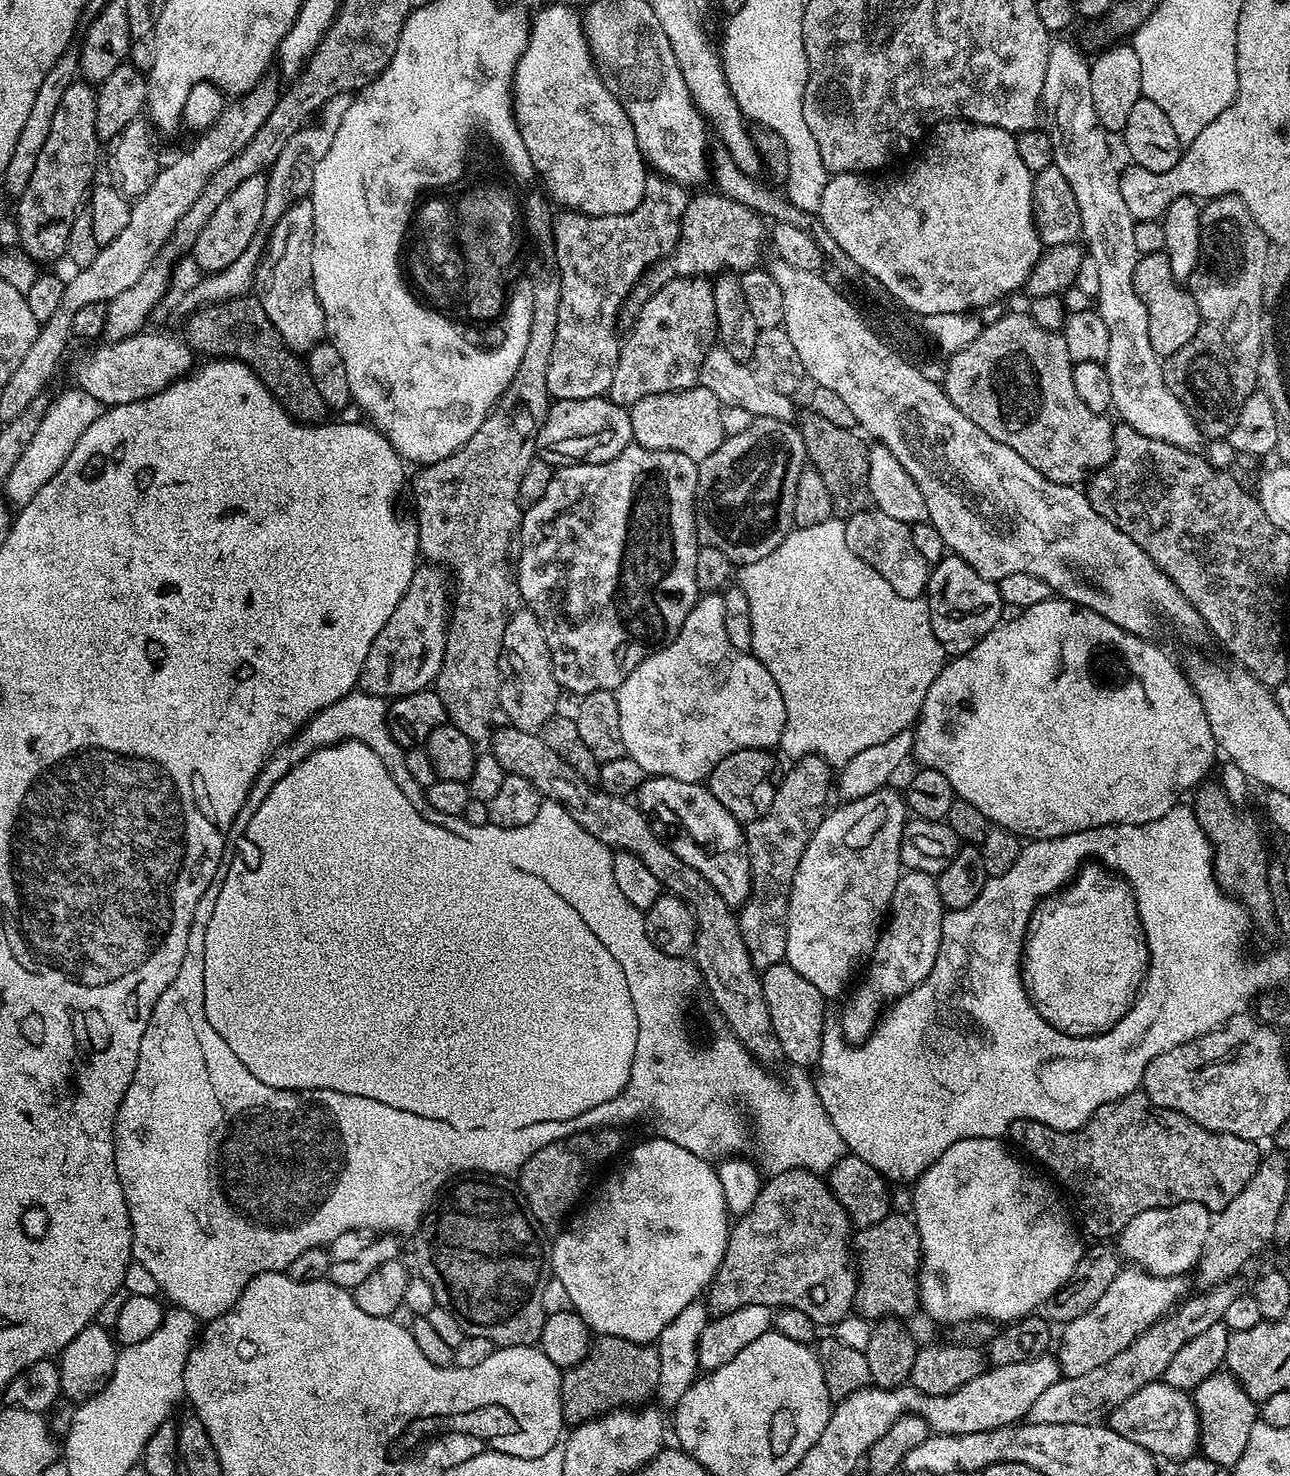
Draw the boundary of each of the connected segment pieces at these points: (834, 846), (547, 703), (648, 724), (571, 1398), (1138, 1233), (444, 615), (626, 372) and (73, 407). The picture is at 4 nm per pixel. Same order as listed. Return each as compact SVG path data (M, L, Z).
M892 788L880 789L860 800L844 802L841 808L836 808L832 813L825 815L816 826L816 832L810 838L806 846L805 853L802 854L802 862L799 862L797 873L794 874L792 893L790 894L790 910L788 911L788 933L786 934L786 948L784 960L787 965L797 972L802 978L816 986L825 998L836 996L844 987L849 987L848 979L856 972L856 967L860 964L860 956L867 957L875 948L880 933L886 923L892 907L892 895L896 889L896 884L902 875L902 833L907 829L908 817L907 803L901 793L896 794Z
M517 609L509 617L506 630L503 631L500 646L499 670L500 689L497 703L506 714L507 723L516 731L541 731L544 725L555 715L561 685L553 676L552 656L545 642L544 632L531 611Z
M720 594L701 595L697 599L696 605L690 610L679 634L673 640L667 641L659 650L650 653L615 690L616 701L618 702L618 730L622 732L622 746L626 755L634 758L634 762L638 762L638 766L642 766L642 770L646 774L669 776L675 780L690 782L691 784L704 782L714 770L714 766L718 766L718 762L722 762L722 758L734 754L739 748L767 748L772 750L780 743L786 722L786 706L782 702L782 692L778 690L778 682L774 682L774 678L770 678L770 670L766 670L766 666L762 666L760 660L747 651L732 648L726 634L726 622L724 621L726 600L722 596Z
M600 1336L591 1341L586 1358L560 1377L560 1406L569 1425L594 1420L606 1412L625 1406L636 1406L653 1391L658 1374L658 1356L655 1347L630 1344L617 1336Z
M1182 1202L1169 1208L1146 1210L1130 1218L1126 1227L1119 1229L1118 1252L1125 1261L1128 1259L1135 1267L1155 1276L1183 1277L1199 1265L1213 1228L1213 1213L1198 1202Z
M418 568L412 575L406 594L399 599L367 652L358 684L374 696L393 700L398 696L420 692L429 687L440 672L452 609L452 597L449 596L451 587L445 569L429 569Z
M703 275L666 281L637 314L632 333L623 337L607 399L617 406L630 406L650 394L697 387L703 358L718 336L715 294L713 281Z
M87 398L79 399L53 399L49 403L46 414L38 426L38 434L34 434L34 438L30 438L30 446L24 448L20 461L2 481L2 488L8 495L6 500L9 505L29 504L34 498L34 494L38 494L38 490L42 490L42 486L46 486L46 482L50 482L50 478L54 478L54 474L58 474L58 470L72 453L72 447L80 440L80 435L99 418L102 411L102 405L99 402Z

